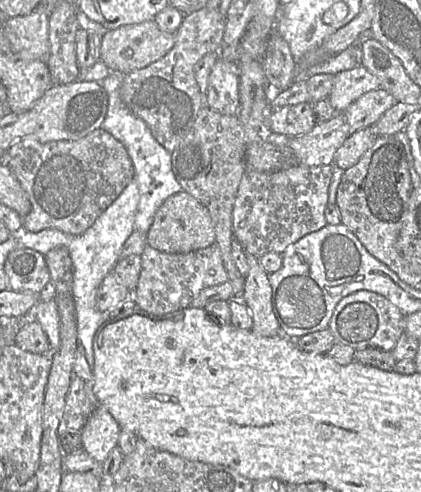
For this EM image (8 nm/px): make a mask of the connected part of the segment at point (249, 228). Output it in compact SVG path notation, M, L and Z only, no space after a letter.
M298 164L273 172L246 170L240 181L233 206L234 239L239 241L248 253L259 258L269 252L282 254L289 245L325 227L327 225L325 209L328 204L332 174L333 165L304 166Z

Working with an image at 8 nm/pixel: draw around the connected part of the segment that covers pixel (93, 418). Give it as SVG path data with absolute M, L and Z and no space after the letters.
M98 405L81 430L82 449L103 463L111 450L118 446L120 430L111 413Z

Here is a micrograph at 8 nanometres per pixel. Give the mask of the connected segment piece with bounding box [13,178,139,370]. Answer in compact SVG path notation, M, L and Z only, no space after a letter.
M134 178L124 188L121 194L114 200L114 202L97 218L93 225L88 228L81 235L71 235L64 233L57 229L44 229L39 232L30 232L24 228L18 229L17 233L13 233L14 237L18 240L18 248L30 248L46 255L51 249L58 246L66 246L69 250L70 257L73 265L73 283L72 294L75 302L76 321L77 321L77 338L78 346L83 349L88 364L91 367L94 361L93 340L95 333L105 320L105 314L96 308L96 293L103 278L112 272L116 262L119 260L121 248L134 229L135 215L139 203L139 190Z

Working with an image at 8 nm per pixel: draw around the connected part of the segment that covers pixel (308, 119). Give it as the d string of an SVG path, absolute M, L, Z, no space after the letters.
M312 103L285 106L269 116L270 132L297 137L311 131L316 125Z

